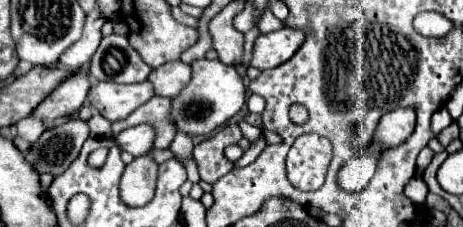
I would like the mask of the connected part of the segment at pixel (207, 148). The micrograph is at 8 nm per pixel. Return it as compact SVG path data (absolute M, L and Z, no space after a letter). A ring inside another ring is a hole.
M227 125L223 127L217 135L209 137L207 141L199 143L193 149L193 159L197 161L199 167L199 177L201 181L207 183L215 183L217 179L221 179L225 173L229 173L235 165L223 155L223 149L227 145L233 145L241 139L241 129L237 125Z

